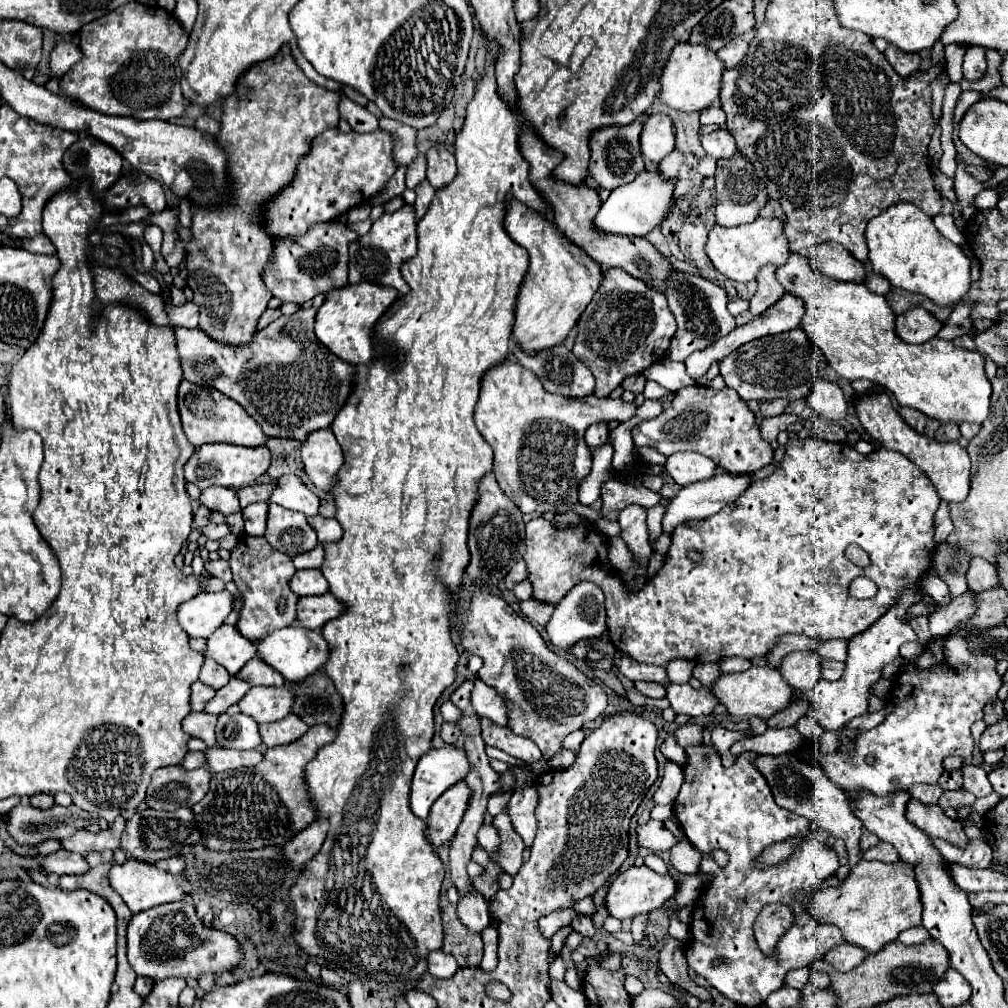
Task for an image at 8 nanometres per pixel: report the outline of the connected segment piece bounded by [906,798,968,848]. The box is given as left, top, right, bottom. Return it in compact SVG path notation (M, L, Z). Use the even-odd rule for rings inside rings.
M910 798L906 804L906 818L922 832L944 838L958 848L964 848L968 844L960 820L948 818L938 804L926 806L924 802L916 802L916 798Z

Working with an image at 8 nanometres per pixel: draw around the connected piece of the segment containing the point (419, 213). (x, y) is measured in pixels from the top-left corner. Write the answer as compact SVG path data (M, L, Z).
M428 180L422 182L422 184L416 188L416 204L414 204L414 210L416 210L416 218L418 218L418 220L422 220L422 216L426 214L428 206L430 206L430 202L432 202L432 198L434 198L434 194L436 194L436 190L428 184Z

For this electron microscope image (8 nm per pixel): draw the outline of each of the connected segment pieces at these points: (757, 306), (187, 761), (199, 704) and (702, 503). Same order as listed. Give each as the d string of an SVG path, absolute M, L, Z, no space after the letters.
M764 266L756 276L758 289L750 300L750 312L754 316L760 316L766 312L774 302L778 302L784 296L782 284L776 280L776 268L774 266Z
M188 752L186 758L184 758L184 762L182 762L182 766L188 768L188 770L192 770L192 768L200 768L200 766L204 766L204 764L206 764L204 752Z
M194 682L192 684L192 698L190 698L192 710L196 710L196 712L204 710L206 702L210 702L210 698L214 698L214 694L216 694L216 690L212 686L206 686L204 682Z
M722 472L722 474L716 474L716 476L708 478L708 480L696 482L696 486L690 484L690 486L682 488L682 490L672 498L672 502L666 506L666 514L664 514L664 520L662 520L662 530L670 534L678 524L684 524L684 522L688 522L688 520L708 518L708 516L716 514L716 512L722 510L724 506L728 506L728 504L732 504L734 500L738 500L738 498L746 492L746 488L748 488L750 484L752 484L752 476L748 476L748 474L726 474L726 472Z

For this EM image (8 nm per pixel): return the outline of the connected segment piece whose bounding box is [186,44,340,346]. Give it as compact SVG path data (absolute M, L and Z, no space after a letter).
M288 44L280 48L280 52L260 64L254 64L236 84L236 92L224 100L222 114L222 130L218 134L218 142L228 152L230 162L230 178L234 188L234 198L228 206L222 208L192 208L192 232L194 240L186 244L188 258L188 286L194 290L194 302L202 306L198 328L204 330L216 342L226 342L230 346L250 344L254 334L258 332L256 324L262 312L272 298L270 290L262 282L262 270L272 256L274 242L266 234L264 224L260 222L260 210L266 200L270 200L278 190L282 190L294 178L296 166L304 154L308 154L314 136L322 134L328 128L336 128L340 94L336 90L322 88L306 78L306 74L296 64L292 50Z

